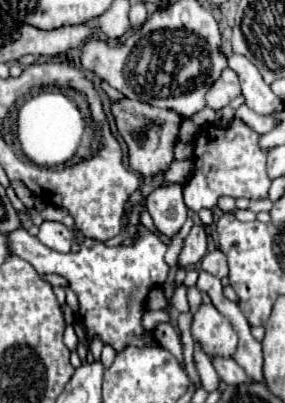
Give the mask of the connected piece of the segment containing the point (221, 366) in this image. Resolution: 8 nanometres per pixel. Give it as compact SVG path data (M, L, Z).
M211 358L217 374L221 380L225 380L227 386L239 386L239 384L249 384L249 378L245 370L233 360L233 358Z

